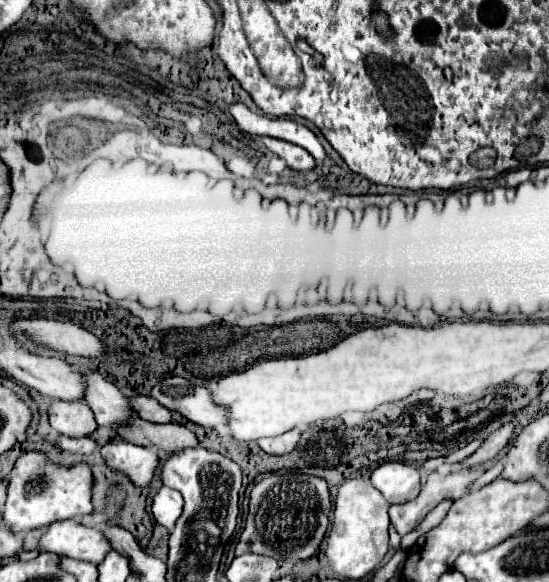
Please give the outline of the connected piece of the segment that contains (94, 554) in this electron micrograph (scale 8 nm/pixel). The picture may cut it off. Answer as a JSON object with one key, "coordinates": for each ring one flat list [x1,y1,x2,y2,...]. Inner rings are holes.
{"coordinates":[[76,519,56,521,40,539,40,551,50,551,62,557,72,557,88,563,102,563,102,559,112,551,100,527,84,527]]}

